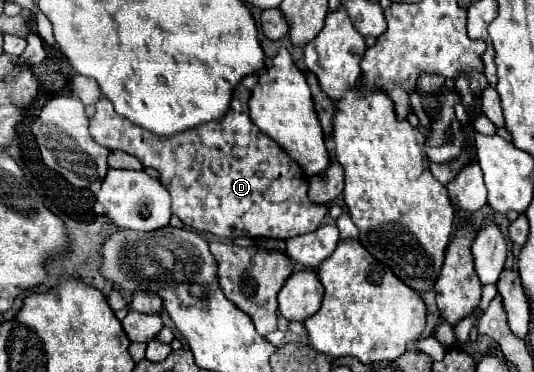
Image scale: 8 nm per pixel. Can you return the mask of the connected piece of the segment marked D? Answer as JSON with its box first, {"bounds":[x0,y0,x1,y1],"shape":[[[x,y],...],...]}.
{"bounds":[89,85,327,241],"shape":[[[237,85],[235,93],[233,93],[231,109],[229,109],[229,113],[227,113],[227,117],[225,117],[223,121],[215,121],[215,123],[211,123],[211,125],[199,125],[199,129],[191,129],[191,133],[179,133],[179,137],[167,137],[167,139],[155,137],[153,133],[147,133],[145,129],[139,129],[139,127],[133,125],[131,121],[119,117],[119,115],[115,113],[111,101],[107,101],[105,97],[101,97],[101,99],[97,101],[97,113],[95,113],[95,117],[91,119],[89,133],[91,133],[91,137],[93,137],[99,145],[107,147],[109,151],[115,151],[115,149],[125,151],[125,153],[129,153],[129,155],[135,155],[143,165],[149,165],[149,167],[157,169],[163,187],[165,187],[165,189],[169,191],[169,195],[171,195],[171,201],[173,201],[173,203],[171,203],[171,211],[173,211],[185,225],[189,225],[189,227],[193,227],[193,229],[197,229],[197,231],[211,233],[211,235],[221,237],[221,239],[237,239],[237,237],[251,237],[251,239],[255,239],[255,237],[265,237],[265,239],[283,239],[283,241],[287,241],[287,239],[291,239],[291,237],[297,237],[297,235],[305,235],[305,233],[315,231],[315,229],[321,225],[321,221],[325,219],[325,215],[327,215],[327,207],[325,207],[325,205],[315,205],[315,203],[311,203],[311,201],[307,199],[307,177],[305,177],[303,169],[301,169],[273,139],[269,139],[265,133],[259,131],[259,127],[253,125],[253,121],[251,121],[251,117],[249,117],[249,91],[247,91],[243,85]]]}

